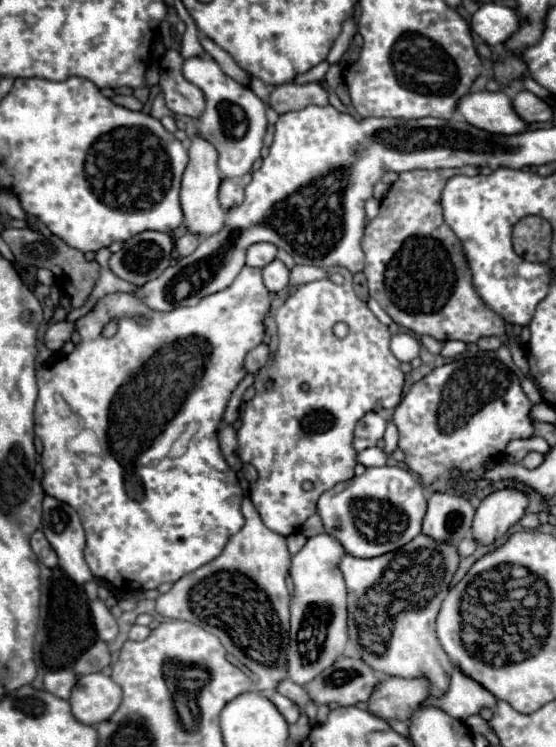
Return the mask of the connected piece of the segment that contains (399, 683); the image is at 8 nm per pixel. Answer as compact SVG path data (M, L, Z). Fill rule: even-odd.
M387 677L369 697L369 711L385 721L409 721L415 707L427 699L427 679Z

